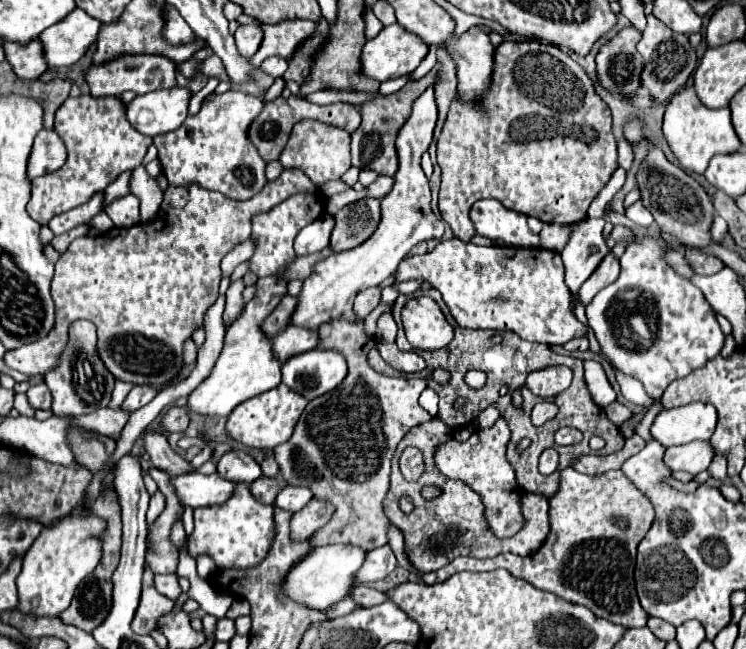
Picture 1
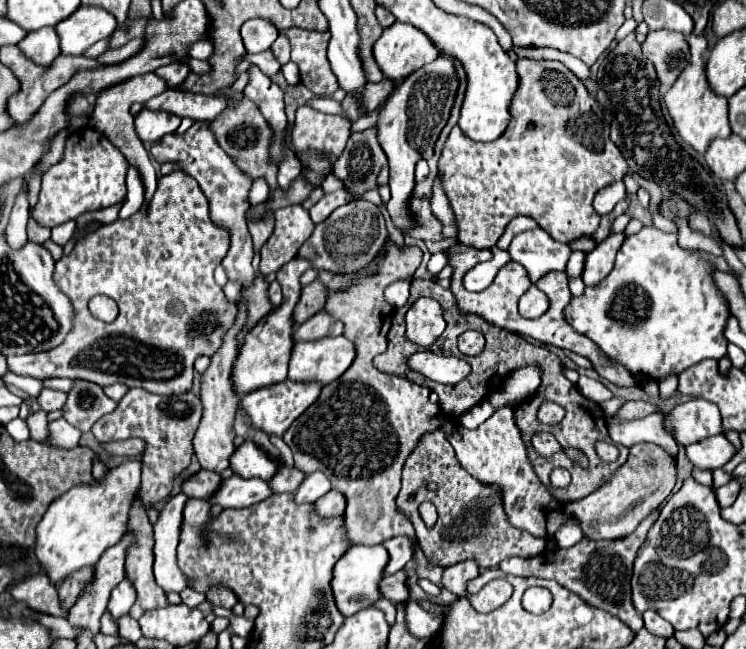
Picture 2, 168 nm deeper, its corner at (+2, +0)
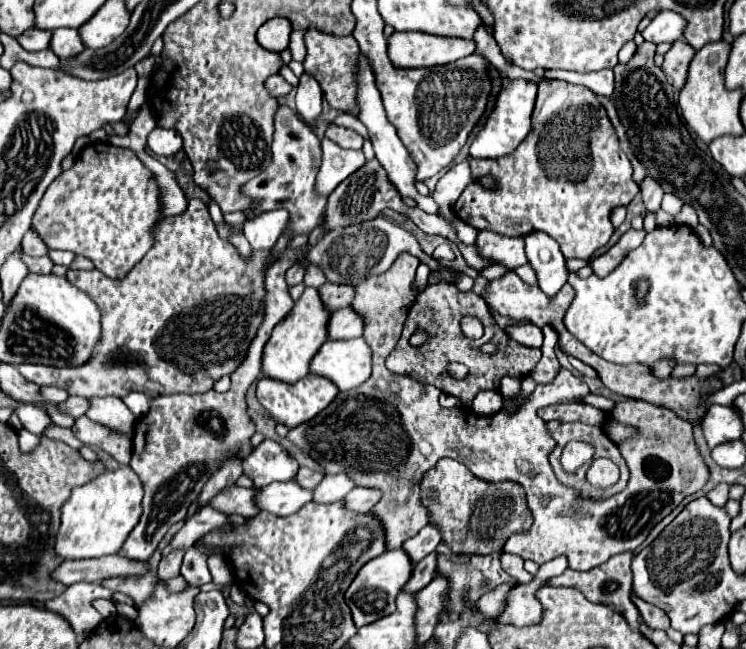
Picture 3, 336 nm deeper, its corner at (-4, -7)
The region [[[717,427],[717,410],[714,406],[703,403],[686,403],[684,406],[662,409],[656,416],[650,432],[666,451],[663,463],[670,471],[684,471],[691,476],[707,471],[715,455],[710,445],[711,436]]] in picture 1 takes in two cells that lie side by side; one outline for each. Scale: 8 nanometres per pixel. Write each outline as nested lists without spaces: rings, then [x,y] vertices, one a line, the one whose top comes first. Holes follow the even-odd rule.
[[[686,403],[684,406],[662,409],[656,416],[650,432],[664,448],[695,441],[711,441],[717,427],[717,410],[703,403]]]
[[[695,441],[666,449],[663,463],[670,471],[684,471],[691,476],[707,471],[715,453],[710,441]]]

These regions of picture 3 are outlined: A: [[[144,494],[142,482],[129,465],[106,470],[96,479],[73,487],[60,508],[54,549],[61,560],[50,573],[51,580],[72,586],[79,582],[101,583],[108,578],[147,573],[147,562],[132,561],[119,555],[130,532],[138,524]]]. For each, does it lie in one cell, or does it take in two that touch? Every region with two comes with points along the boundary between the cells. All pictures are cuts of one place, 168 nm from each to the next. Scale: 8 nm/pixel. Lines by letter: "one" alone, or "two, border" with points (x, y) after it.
A: two, border (118, 554), (88, 559), (61, 560)

